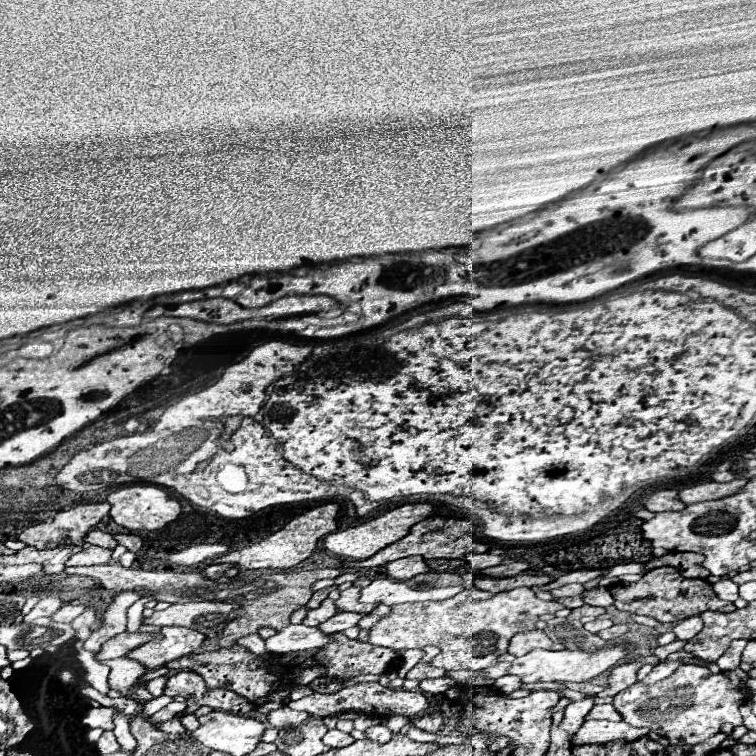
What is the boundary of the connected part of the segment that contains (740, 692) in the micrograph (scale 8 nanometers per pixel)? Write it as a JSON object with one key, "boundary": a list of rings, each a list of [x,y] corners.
{"boundary":[[[680,665],[668,679],[656,685],[634,683],[632,687],[618,693],[612,701],[622,719],[634,727],[648,727],[650,731],[666,737],[670,745],[696,745],[716,733],[724,723],[734,727],[742,725],[740,707],[748,699],[748,689],[732,687],[724,673],[710,673],[698,665]]]}

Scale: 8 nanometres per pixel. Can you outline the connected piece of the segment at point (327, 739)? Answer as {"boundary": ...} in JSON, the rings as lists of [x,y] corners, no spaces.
{"boundary":[[[330,729],[326,735],[324,735],[324,743],[330,745],[330,747],[346,747],[350,743],[354,743],[354,739],[348,735],[348,733],[342,733],[338,729]]]}

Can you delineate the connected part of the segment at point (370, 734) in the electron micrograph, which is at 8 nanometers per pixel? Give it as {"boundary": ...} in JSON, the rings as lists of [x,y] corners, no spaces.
{"boundary":[[[376,725],[376,727],[366,729],[366,737],[372,739],[372,741],[376,741],[376,743],[388,743],[392,739],[392,733],[384,725]]]}

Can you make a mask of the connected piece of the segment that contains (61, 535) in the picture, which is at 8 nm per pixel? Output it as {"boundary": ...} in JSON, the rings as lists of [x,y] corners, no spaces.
{"boundary":[[[84,503],[72,509],[58,511],[52,521],[26,527],[18,541],[36,549],[52,549],[56,545],[84,547],[84,539],[90,529],[96,529],[104,515],[108,515],[108,503]]]}

